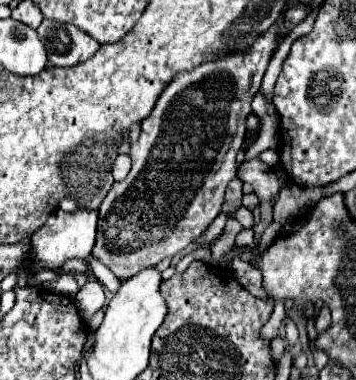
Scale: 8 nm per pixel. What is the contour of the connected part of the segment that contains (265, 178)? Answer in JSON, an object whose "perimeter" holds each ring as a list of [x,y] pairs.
{"perimeter":[[[256,158],[250,162],[244,162],[240,166],[238,178],[242,182],[252,184],[254,194],[258,196],[260,202],[272,202],[280,192],[280,180],[278,180],[278,174],[274,172],[274,168],[262,164]]]}

